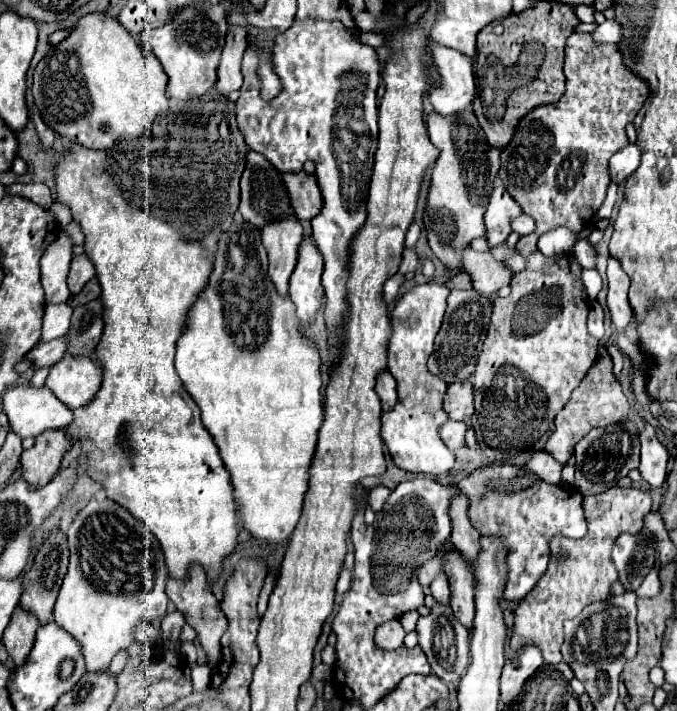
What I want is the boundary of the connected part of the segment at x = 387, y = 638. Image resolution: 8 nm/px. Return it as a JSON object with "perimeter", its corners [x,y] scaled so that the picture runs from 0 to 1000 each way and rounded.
{"perimeter":[[[578,872],[578,875],[569,875],[569,878],[557,880],[554,906],[566,914],[589,911],[595,906],[595,897],[598,897],[598,889],[595,889],[595,880],[592,880],[589,872]]]}

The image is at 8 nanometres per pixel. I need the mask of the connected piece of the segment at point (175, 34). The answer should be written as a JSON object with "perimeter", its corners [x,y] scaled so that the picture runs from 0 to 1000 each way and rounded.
{"perimeter":[[[309,6],[303,17],[270,17],[238,39],[226,39],[220,45],[214,42],[211,59],[226,70],[250,110],[247,132],[258,141],[285,141],[303,132],[321,115],[321,93],[332,65],[332,51],[335,23],[329,6]]]}

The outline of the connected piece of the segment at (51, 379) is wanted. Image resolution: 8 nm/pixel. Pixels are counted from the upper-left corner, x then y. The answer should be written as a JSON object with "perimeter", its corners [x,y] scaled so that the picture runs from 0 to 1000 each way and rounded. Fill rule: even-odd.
{"perimeter":[[[93,504],[75,515],[66,543],[105,577],[134,565],[149,546],[149,518],[137,504]]]}

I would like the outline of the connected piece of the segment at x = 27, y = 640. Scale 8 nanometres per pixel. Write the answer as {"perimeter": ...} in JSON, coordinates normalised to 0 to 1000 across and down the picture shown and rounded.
{"perimeter":[[[31,852],[22,855],[22,864],[10,880],[10,892],[4,897],[7,914],[13,917],[13,925],[22,937],[34,934],[37,925],[43,923],[46,911],[49,911],[49,900],[52,900],[52,889],[58,883],[58,872],[52,869],[52,864],[34,858]]]}

